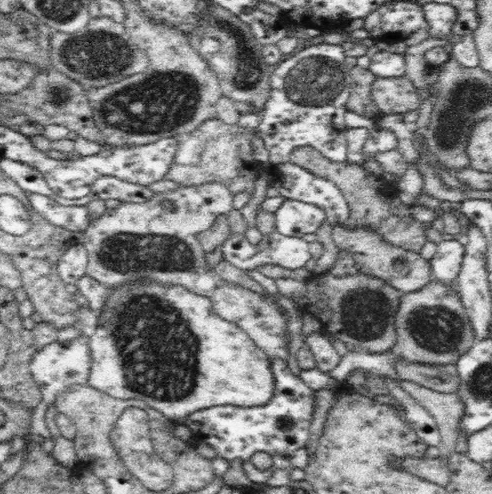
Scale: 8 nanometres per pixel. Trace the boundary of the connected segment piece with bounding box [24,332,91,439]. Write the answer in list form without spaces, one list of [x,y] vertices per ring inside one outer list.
[[[88,332],[70,340],[68,343],[52,342],[52,344],[46,344],[41,350],[36,350],[32,355],[28,368],[36,383],[40,385],[42,402],[32,409],[31,424],[29,430],[24,435],[25,439],[27,439],[29,434],[38,434],[44,438],[52,438],[45,422],[46,411],[55,402],[56,395],[66,390],[69,386],[88,385],[88,376],[90,376],[91,368],[91,352],[89,347]]]

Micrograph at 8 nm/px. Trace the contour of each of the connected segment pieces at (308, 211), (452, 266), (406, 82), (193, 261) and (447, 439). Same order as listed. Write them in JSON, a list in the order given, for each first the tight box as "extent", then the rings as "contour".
[{"extent":[275,200,327,238],"contour":[[[284,200],[275,211],[276,231],[284,236],[300,238],[315,233],[327,220],[326,211],[319,206],[298,200]]]},{"extent":[429,237,464,287],"contour":[[[445,237],[440,244],[437,244],[436,255],[429,263],[432,269],[432,280],[456,287],[456,278],[463,264],[464,254],[461,237]]]},{"extent":[370,76,420,115],"contour":[[[376,76],[372,84],[370,98],[378,106],[382,115],[406,114],[419,110],[420,98],[412,81],[407,76],[380,78]]]},{"extent":[80,182,290,364],"contour":[[[214,182],[192,187],[181,187],[179,190],[153,194],[150,200],[141,202],[122,202],[114,209],[106,209],[106,212],[104,212],[102,216],[98,216],[96,220],[89,222],[88,228],[86,228],[86,230],[84,230],[84,232],[80,235],[80,240],[88,252],[88,267],[86,269],[86,275],[108,286],[108,288],[119,287],[121,284],[127,283],[128,281],[138,279],[150,279],[150,281],[158,281],[160,283],[164,283],[164,285],[184,286],[189,291],[192,291],[197,295],[208,297],[213,302],[213,308],[215,311],[218,312],[223,319],[228,319],[230,322],[237,324],[241,330],[243,330],[254,341],[254,343],[256,343],[256,346],[260,347],[267,354],[268,357],[280,358],[286,361],[287,364],[287,358],[289,355],[288,346],[290,343],[290,341],[288,341],[288,332],[286,328],[287,317],[278,310],[278,307],[274,305],[274,303],[270,303],[263,295],[250,291],[250,289],[247,289],[242,285],[236,285],[224,281],[224,279],[222,279],[222,277],[220,277],[220,275],[218,275],[213,268],[208,266],[208,262],[206,262],[207,253],[202,249],[202,245],[200,245],[200,241],[198,240],[200,232],[207,231],[208,228],[213,225],[213,222],[219,214],[227,214],[233,209],[232,203],[234,202],[234,194],[232,194],[227,187],[228,186],[224,185],[222,182]]]},{"extent":[399,380,465,456],"contour":[[[401,380],[399,385],[436,419],[442,437],[437,448],[441,456],[448,456],[454,451],[460,420],[464,416],[465,405],[460,396],[438,393],[412,381]]]}]

